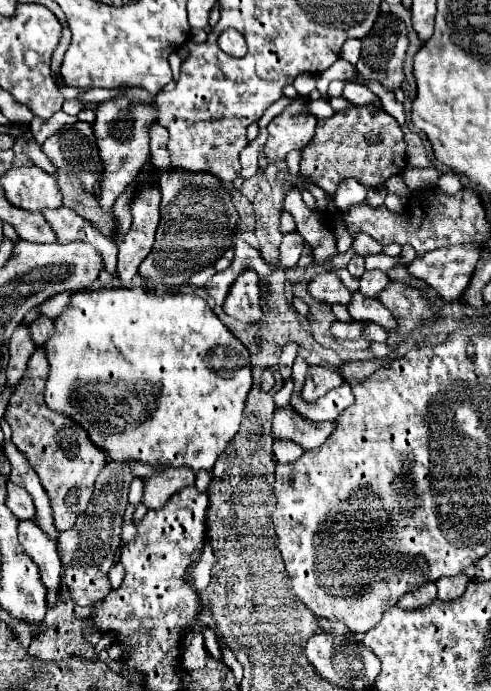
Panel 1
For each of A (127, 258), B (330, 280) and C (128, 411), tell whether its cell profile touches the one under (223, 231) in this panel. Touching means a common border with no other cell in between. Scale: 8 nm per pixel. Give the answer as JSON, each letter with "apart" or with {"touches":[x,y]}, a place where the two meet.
{"A":{"touches":[156,228]},"B":"apart","C":{"touches":[149,291]}}

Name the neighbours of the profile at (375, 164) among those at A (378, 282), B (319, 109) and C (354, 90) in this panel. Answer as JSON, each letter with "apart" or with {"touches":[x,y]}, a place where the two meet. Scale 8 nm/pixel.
{"A":"apart","B":{"touches":[326,117]},"C":{"touches":[364,104]}}

